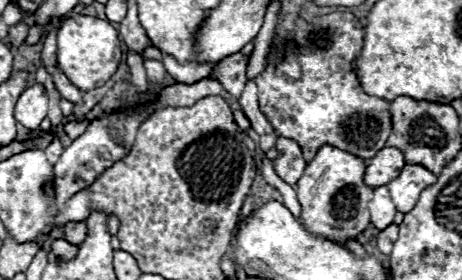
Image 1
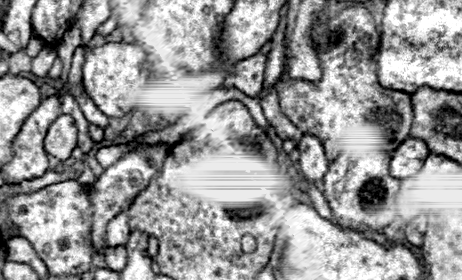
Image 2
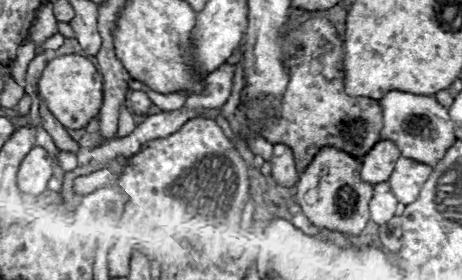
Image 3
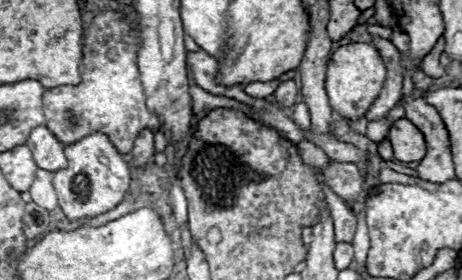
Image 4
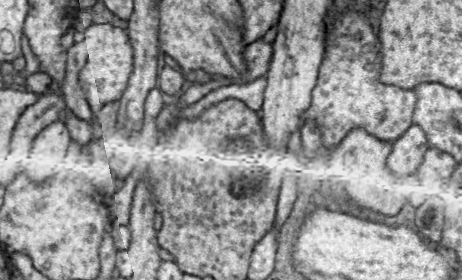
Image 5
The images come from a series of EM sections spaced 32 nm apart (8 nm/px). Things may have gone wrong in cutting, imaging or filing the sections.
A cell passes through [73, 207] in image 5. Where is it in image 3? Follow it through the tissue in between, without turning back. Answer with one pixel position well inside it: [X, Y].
[57, 256]

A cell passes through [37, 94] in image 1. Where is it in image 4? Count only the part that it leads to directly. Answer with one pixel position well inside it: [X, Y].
[407, 145]

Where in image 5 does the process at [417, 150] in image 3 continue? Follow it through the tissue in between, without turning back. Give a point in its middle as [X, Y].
[453, 124]

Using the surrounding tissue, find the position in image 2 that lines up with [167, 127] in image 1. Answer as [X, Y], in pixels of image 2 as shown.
[200, 146]

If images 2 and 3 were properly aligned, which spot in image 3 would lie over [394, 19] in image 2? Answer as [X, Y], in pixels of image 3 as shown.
[355, 25]

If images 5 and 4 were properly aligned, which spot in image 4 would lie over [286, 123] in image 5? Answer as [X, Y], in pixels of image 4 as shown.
[167, 129]

